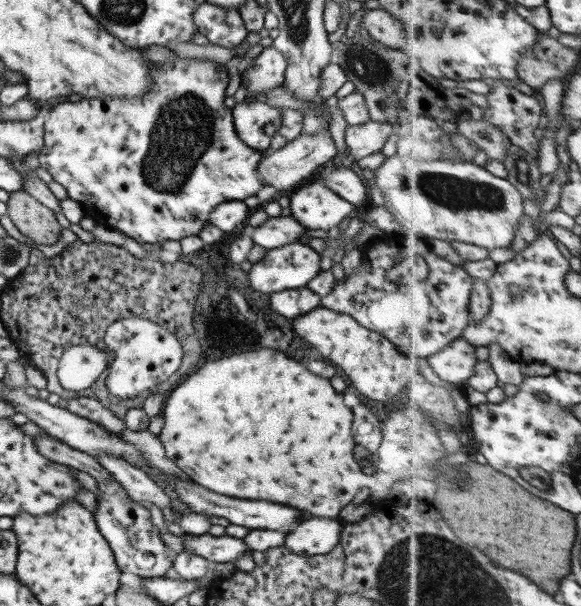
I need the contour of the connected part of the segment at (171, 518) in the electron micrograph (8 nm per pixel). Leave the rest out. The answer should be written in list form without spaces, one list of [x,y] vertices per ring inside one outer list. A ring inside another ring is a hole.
[[[97,455],[94,460],[102,469],[107,470],[113,480],[133,501],[140,500],[140,502],[154,504],[160,509],[164,522],[176,523],[179,516],[173,514],[170,498],[156,484],[153,484],[145,473],[113,455]]]

